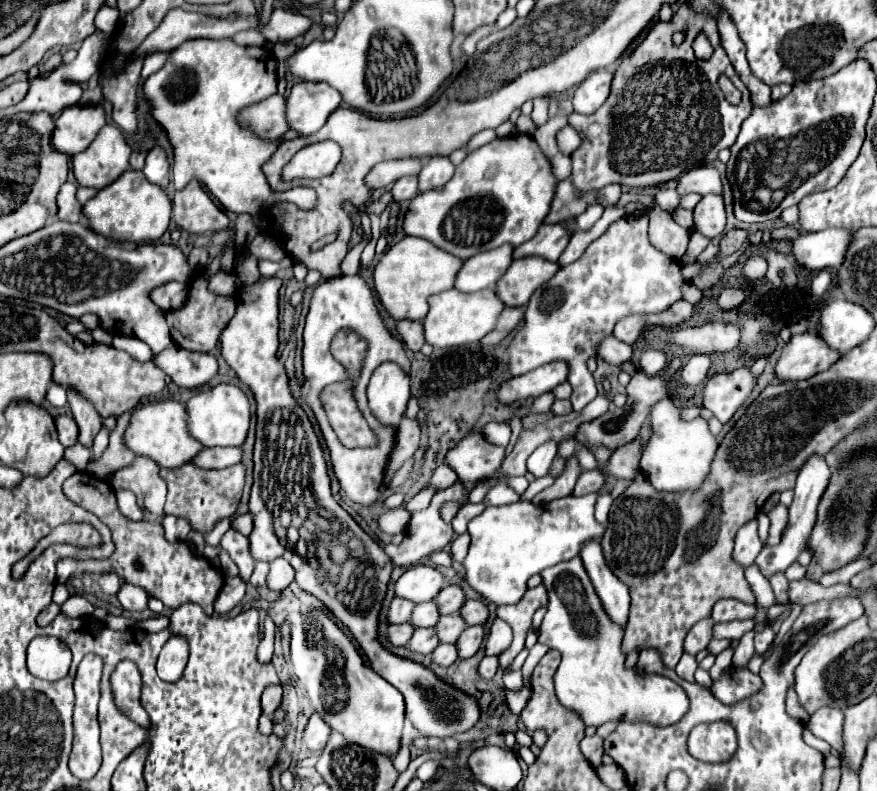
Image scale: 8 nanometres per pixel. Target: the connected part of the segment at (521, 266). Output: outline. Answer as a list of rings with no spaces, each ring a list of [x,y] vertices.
[[[526,256],[526,258],[514,260],[512,262],[512,268],[508,268],[508,272],[498,280],[496,292],[506,302],[506,306],[526,306],[528,300],[530,300],[530,296],[542,284],[546,284],[558,270],[560,270],[560,264],[558,262],[548,262],[548,260],[540,258],[540,256]]]

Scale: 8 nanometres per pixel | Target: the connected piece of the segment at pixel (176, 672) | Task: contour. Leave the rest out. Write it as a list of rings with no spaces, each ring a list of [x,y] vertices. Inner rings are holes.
[[[176,636],[168,640],[168,644],[163,647],[156,663],[158,676],[166,682],[176,682],[186,664],[189,656],[189,646],[186,643],[176,643]]]

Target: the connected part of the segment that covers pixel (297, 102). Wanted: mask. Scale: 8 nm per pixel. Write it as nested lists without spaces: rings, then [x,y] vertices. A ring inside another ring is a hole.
[[[298,82],[288,96],[288,122],[300,136],[312,136],[326,124],[340,102],[340,92],[326,82]]]

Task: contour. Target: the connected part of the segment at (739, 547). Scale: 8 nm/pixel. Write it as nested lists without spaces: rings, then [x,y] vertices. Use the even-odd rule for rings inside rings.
[[[754,520],[754,522],[748,522],[744,528],[740,528],[740,532],[736,536],[736,548],[734,548],[732,558],[736,564],[746,568],[746,566],[754,564],[760,550],[762,550],[762,542],[758,538],[756,520]]]

